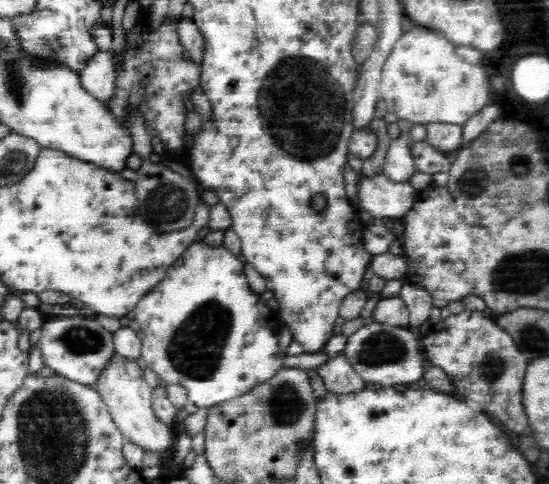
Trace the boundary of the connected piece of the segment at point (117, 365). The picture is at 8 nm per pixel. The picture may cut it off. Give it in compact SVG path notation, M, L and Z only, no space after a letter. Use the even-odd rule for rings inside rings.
M114 352L112 360L109 361L108 367L102 371L94 388L107 405L109 414L123 433L124 439L134 442L144 451L153 451L162 457L168 457L172 453L170 449L172 449L172 441L175 441L172 429L168 429L170 425L153 412L152 388L148 386L144 380L143 371L134 361Z

